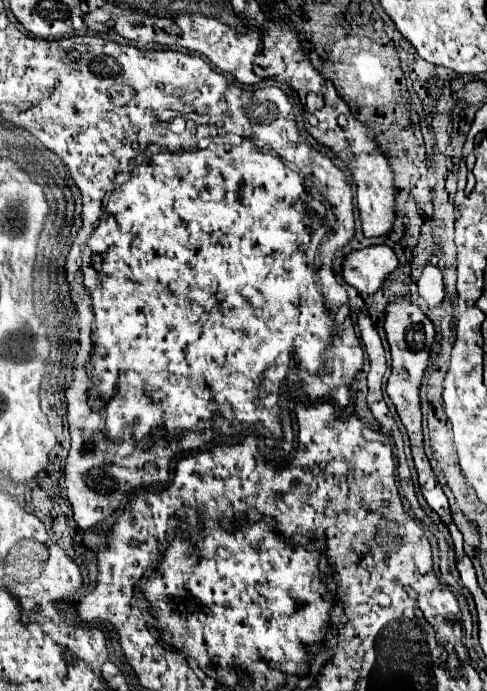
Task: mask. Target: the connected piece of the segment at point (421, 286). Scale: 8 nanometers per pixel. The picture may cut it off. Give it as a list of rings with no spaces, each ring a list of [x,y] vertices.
[[[427,263],[423,267],[421,279],[417,281],[417,291],[419,291],[419,297],[423,297],[429,307],[441,307],[445,299],[445,285],[443,285],[441,269],[435,267],[433,263]]]

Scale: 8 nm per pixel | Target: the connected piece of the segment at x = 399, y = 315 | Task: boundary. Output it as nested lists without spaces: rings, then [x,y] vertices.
[[[397,299],[393,303],[389,303],[387,307],[387,321],[385,321],[385,335],[387,335],[387,341],[389,341],[389,347],[391,347],[391,359],[393,359],[393,371],[391,371],[391,377],[387,381],[387,393],[389,393],[389,399],[393,401],[407,433],[409,433],[409,439],[411,444],[411,452],[415,469],[417,469],[417,475],[419,475],[419,485],[421,485],[421,491],[425,495],[425,501],[429,503],[429,507],[439,513],[439,511],[447,511],[447,516],[451,518],[449,511],[449,503],[447,503],[447,497],[441,489],[441,485],[437,483],[435,479],[435,473],[427,461],[427,455],[423,451],[423,433],[422,433],[422,413],[421,403],[419,399],[419,387],[421,387],[421,379],[425,375],[425,369],[431,361],[431,347],[433,347],[433,341],[435,341],[435,327],[431,323],[431,319],[427,319],[427,315],[403,301],[403,299]]]

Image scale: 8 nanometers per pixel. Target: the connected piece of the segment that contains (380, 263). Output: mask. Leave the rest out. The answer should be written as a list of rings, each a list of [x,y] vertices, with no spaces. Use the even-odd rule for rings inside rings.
[[[373,245],[347,255],[343,261],[343,279],[361,295],[375,295],[397,267],[399,259],[391,247]]]

